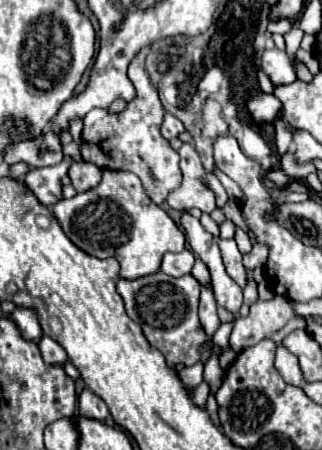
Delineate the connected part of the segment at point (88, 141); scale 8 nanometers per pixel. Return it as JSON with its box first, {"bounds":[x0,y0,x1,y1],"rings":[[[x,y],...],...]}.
{"bounds":[81,51,181,203],"rings":[[[145,51],[137,55],[137,59],[129,67],[129,77],[137,89],[137,99],[129,101],[129,109],[109,115],[105,109],[93,109],[83,119],[81,133],[81,155],[85,161],[95,163],[99,169],[123,169],[135,173],[151,197],[153,203],[165,201],[167,193],[179,187],[181,171],[179,171],[179,155],[171,149],[169,141],[163,139],[159,125],[163,119],[163,105],[159,101],[157,89],[151,85],[145,73]]]}

